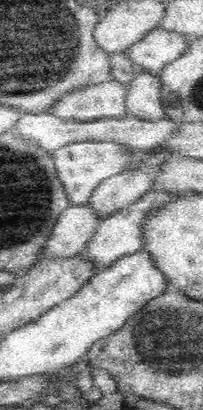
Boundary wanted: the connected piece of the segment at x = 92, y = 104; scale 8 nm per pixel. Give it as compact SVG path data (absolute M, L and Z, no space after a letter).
M116 81L100 82L100 84L92 84L76 88L68 94L64 94L62 98L52 102L50 114L67 121L91 121L97 118L110 118L124 116L127 114L126 105L126 85Z

